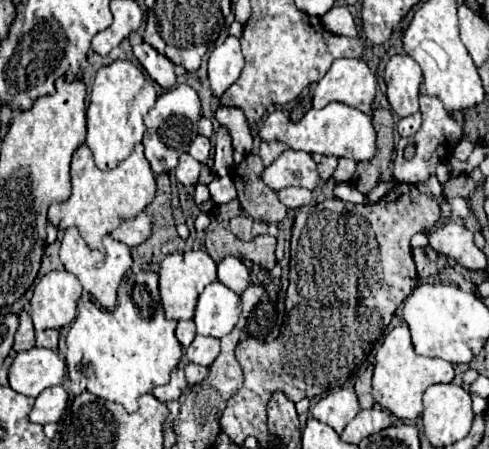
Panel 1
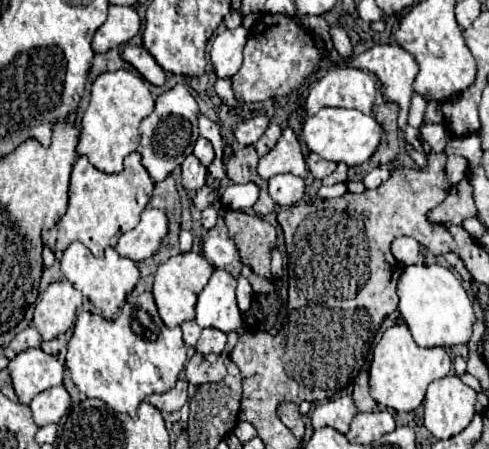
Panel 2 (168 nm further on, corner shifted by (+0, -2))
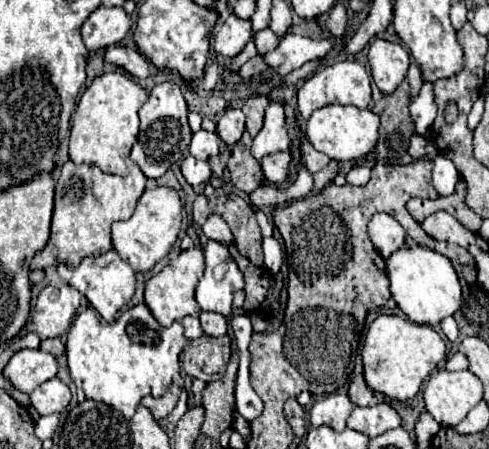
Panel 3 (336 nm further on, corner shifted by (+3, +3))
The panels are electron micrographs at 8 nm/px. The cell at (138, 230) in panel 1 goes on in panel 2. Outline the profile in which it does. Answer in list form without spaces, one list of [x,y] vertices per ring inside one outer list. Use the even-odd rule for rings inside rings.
[[[146,206],[140,224],[134,230],[120,236],[116,244],[116,252],[124,258],[132,258],[134,262],[146,260],[158,250],[166,232],[168,232],[168,220],[164,212]]]

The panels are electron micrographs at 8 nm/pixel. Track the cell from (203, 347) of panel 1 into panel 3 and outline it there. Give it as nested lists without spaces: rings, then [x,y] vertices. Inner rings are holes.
[[[203,311],[199,315],[201,319],[201,327],[207,335],[211,337],[221,337],[221,333],[227,333],[227,319],[221,313],[213,313],[213,311]]]

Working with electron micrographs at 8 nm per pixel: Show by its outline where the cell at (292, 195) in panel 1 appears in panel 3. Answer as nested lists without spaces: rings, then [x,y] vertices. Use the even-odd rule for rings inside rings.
[[[277,151],[277,153],[271,153],[271,155],[265,155],[259,163],[261,163],[261,169],[267,177],[269,183],[281,183],[287,179],[287,173],[289,173],[289,153],[287,151]]]

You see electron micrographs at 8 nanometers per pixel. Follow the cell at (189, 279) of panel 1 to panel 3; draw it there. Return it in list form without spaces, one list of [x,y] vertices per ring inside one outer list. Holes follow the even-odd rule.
[[[193,247],[193,249],[181,251],[181,255],[177,259],[169,261],[169,265],[163,271],[159,271],[157,275],[153,275],[147,281],[145,303],[161,327],[169,327],[173,321],[183,321],[183,317],[187,317],[187,315],[197,317],[201,313],[201,309],[195,301],[195,287],[203,275],[203,269],[205,269],[203,253],[201,253],[201,249]]]

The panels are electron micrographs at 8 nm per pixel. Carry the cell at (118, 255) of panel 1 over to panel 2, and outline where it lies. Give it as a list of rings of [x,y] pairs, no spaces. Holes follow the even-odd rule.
[[[72,242],[64,254],[62,254],[62,274],[68,282],[72,282],[78,290],[82,290],[84,296],[88,296],[88,300],[104,314],[104,318],[114,318],[126,298],[128,292],[132,292],[132,288],[138,282],[138,268],[132,260],[122,258],[114,248],[106,248],[102,258],[96,258],[84,244],[80,242]]]

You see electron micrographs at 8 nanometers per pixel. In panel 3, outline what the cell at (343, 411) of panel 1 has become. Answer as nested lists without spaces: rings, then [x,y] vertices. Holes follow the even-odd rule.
[[[331,393],[325,399],[317,401],[311,409],[311,425],[321,427],[327,425],[335,431],[345,429],[345,421],[353,411],[353,403],[345,393]]]

